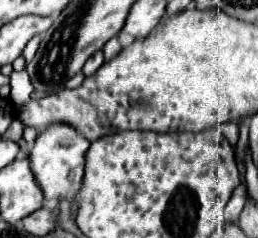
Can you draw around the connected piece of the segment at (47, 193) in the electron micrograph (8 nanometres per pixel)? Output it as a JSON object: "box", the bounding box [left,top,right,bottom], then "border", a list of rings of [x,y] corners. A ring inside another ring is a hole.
{"box":[28,125,90,201],"border":[[[50,125],[50,129],[44,129],[38,135],[28,159],[30,159],[30,169],[46,201],[52,201],[52,199],[62,201],[62,199],[76,197],[84,179],[84,155],[88,145],[90,141],[86,141],[80,133],[74,133],[70,125]]]}

